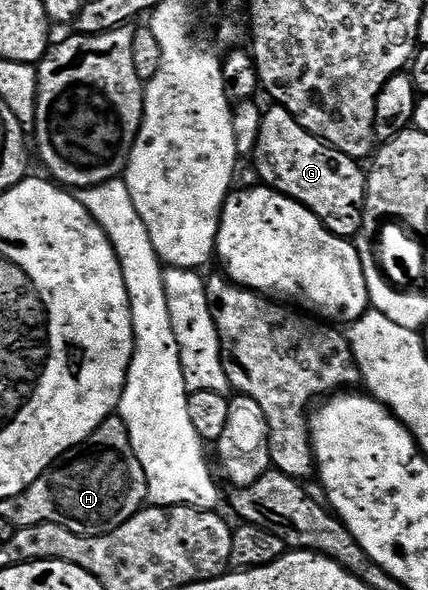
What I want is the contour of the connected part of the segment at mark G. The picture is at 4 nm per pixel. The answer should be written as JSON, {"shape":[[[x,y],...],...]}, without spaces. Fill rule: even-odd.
{"shape":[[[277,104],[262,116],[260,136],[252,161],[263,183],[284,196],[304,204],[332,233],[356,239],[363,233],[362,214],[366,210],[366,175],[355,159],[344,156],[334,146],[322,142]]]}

